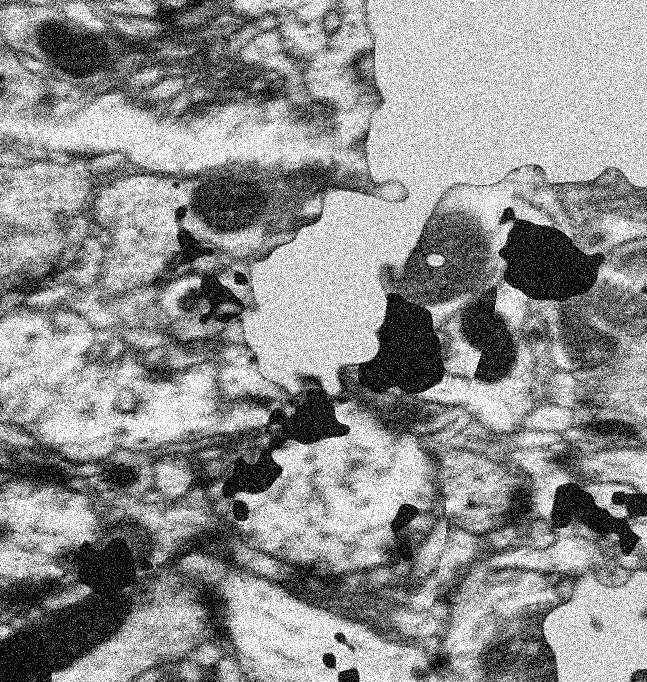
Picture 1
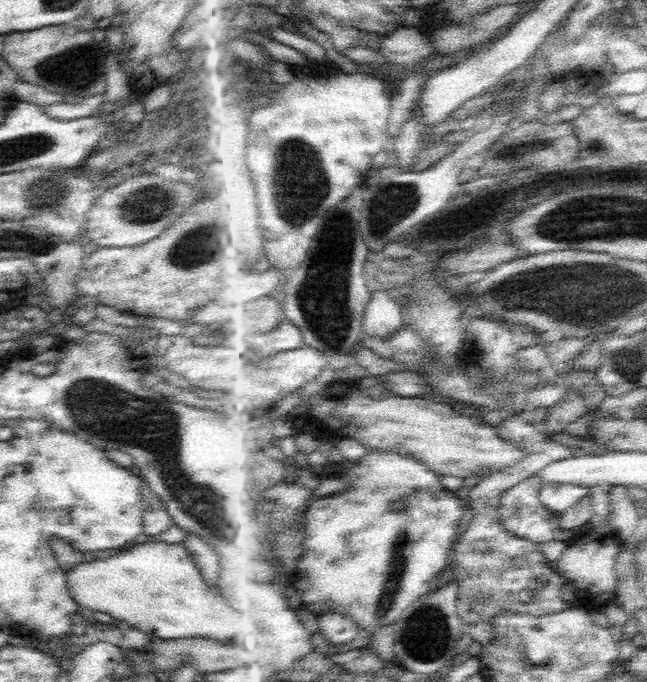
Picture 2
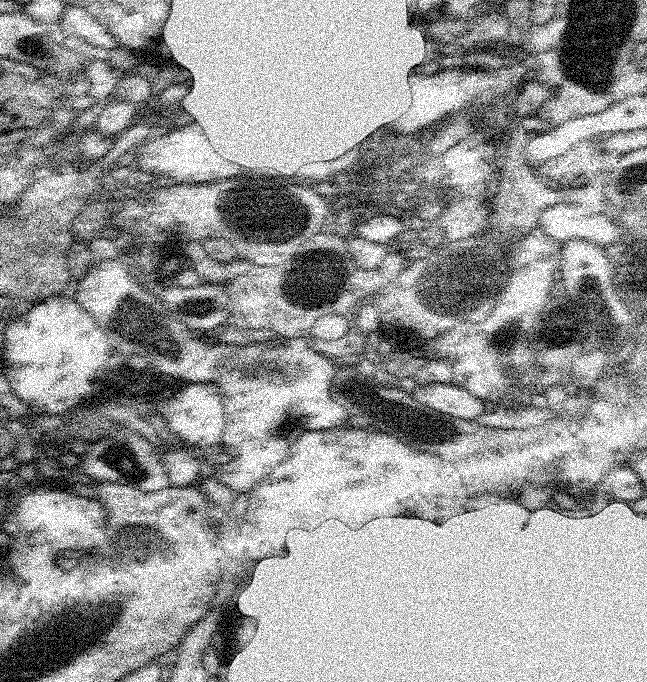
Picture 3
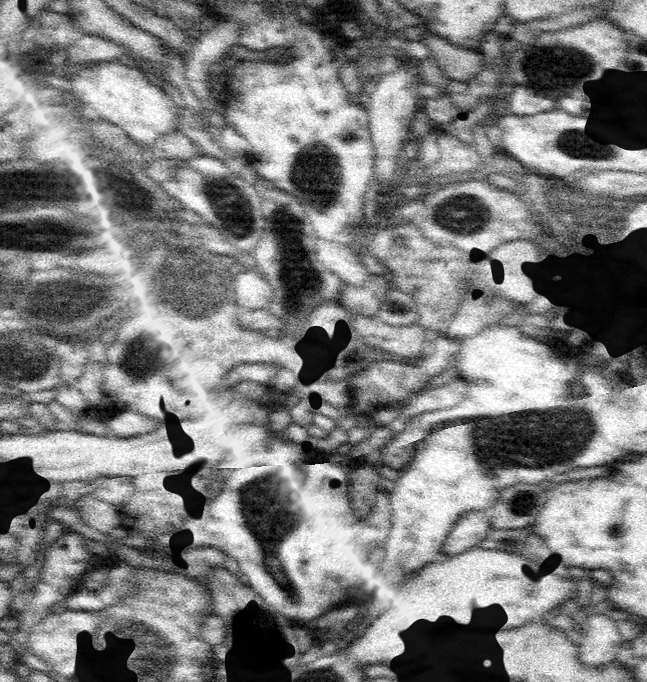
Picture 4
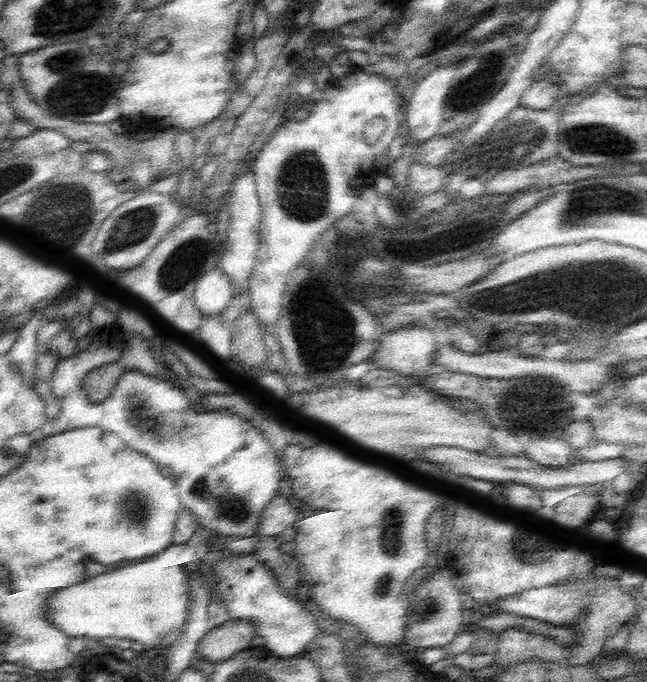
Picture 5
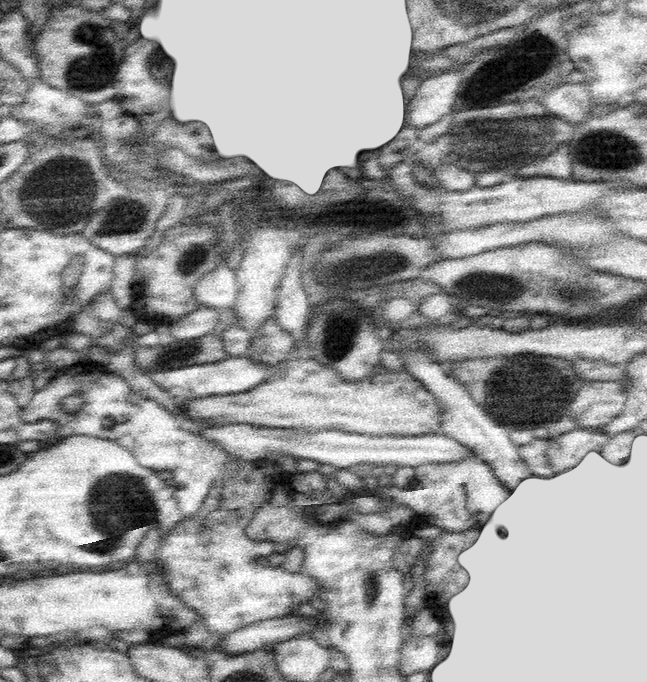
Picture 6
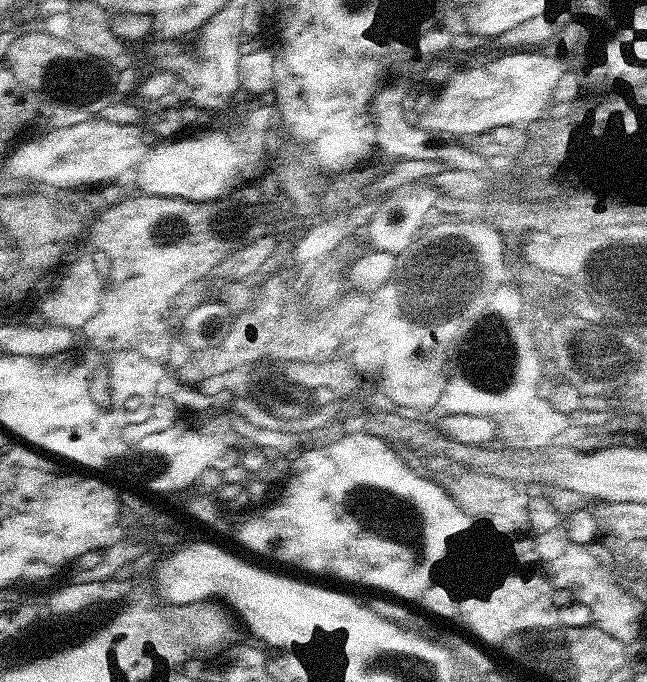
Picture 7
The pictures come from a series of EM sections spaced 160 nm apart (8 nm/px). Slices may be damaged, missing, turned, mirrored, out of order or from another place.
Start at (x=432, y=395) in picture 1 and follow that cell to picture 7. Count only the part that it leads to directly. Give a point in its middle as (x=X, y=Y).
(x=470, y=430)

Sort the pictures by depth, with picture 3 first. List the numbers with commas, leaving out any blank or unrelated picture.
3, 1, 7, 4, 2, 5, 6

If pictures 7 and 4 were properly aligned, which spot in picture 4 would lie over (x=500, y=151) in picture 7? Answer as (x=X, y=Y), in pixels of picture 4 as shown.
(x=125, y=155)

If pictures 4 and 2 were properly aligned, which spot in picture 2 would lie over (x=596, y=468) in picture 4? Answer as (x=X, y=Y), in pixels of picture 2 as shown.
(x=70, y=446)

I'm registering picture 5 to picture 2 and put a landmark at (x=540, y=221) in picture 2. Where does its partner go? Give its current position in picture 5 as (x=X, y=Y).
(x=552, y=214)

